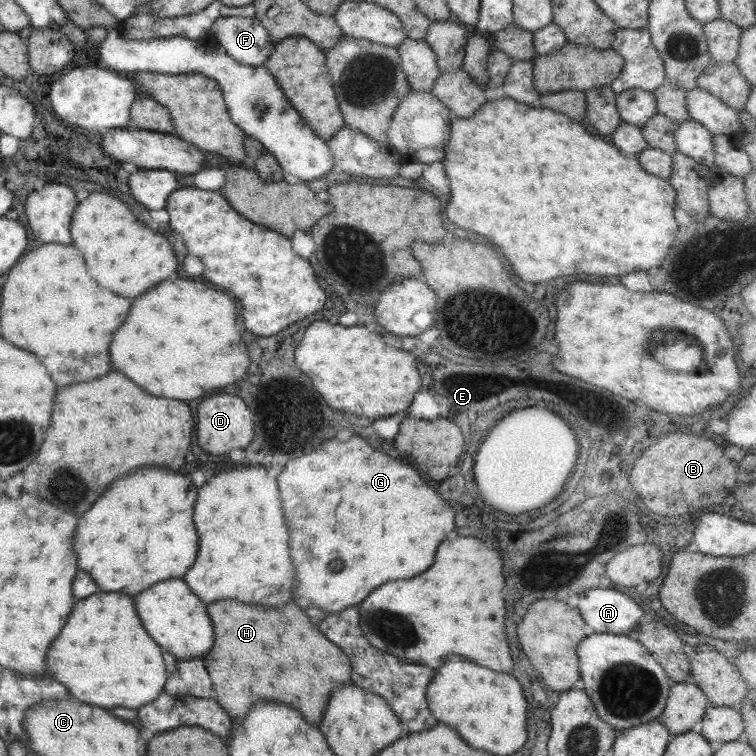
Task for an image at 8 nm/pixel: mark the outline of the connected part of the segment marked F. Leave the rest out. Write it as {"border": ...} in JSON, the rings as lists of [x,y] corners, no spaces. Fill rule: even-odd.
{"border":[[[254,16],[219,17],[211,24],[208,34],[217,39],[233,60],[251,67],[263,65],[275,47],[265,28]]]}

